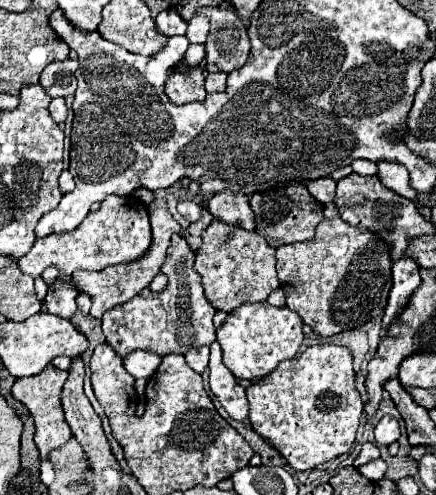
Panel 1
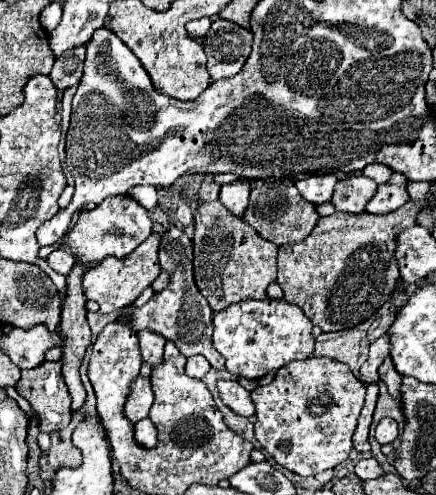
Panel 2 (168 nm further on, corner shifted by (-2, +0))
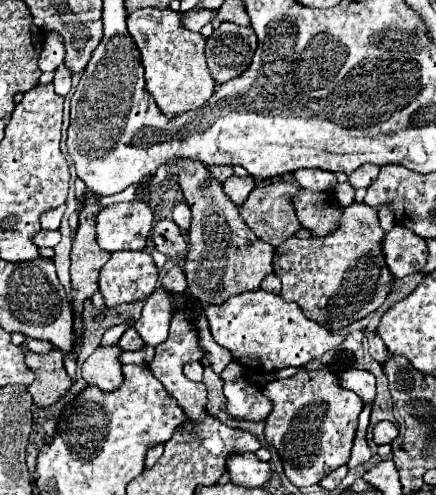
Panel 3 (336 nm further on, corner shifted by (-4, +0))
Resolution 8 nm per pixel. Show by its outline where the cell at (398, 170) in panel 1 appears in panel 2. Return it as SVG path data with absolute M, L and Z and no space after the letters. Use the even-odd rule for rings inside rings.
M396 172L396 174L392 174L392 178L386 184L378 186L376 194L366 204L366 212L370 212L370 214L388 214L388 212L398 210L406 202L408 202L406 176Z

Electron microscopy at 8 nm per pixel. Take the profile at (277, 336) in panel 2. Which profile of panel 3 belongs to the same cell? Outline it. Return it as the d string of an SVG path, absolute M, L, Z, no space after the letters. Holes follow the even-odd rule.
M264 290L244 292L220 306L208 306L206 316L214 340L228 348L238 364L252 372L274 372L284 366L300 368L344 340L344 336L332 334L314 320L308 320L298 304Z

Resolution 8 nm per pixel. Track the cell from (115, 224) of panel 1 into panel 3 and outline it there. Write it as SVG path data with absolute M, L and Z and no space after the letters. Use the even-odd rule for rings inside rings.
M142 200L106 206L96 216L96 242L106 252L144 250L154 212Z

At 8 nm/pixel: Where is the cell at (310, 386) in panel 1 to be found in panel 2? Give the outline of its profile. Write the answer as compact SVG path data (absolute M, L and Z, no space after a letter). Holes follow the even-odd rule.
M308 358L282 366L268 386L252 392L256 404L254 434L272 458L300 476L314 476L342 464L352 450L352 434L364 406L366 386L354 372L332 358Z

